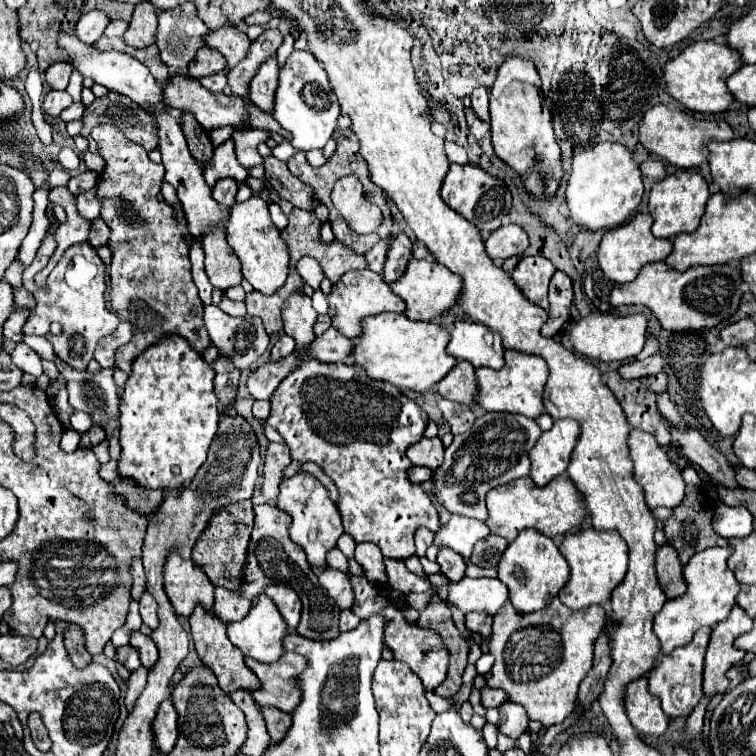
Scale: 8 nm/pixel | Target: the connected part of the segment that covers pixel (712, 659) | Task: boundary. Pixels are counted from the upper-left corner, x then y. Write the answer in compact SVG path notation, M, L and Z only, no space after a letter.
M734 605L728 619L718 623L712 629L712 637L706 649L706 663L704 663L704 693L716 695L724 693L730 685L726 679L726 671L740 661L746 653L734 649L734 639L752 629L752 619L746 615L740 605Z

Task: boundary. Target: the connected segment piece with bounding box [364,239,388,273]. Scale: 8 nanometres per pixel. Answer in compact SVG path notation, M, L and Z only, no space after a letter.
M388 239L380 241L376 247L372 247L364 257L366 257L366 263L372 271L376 273L382 273L382 267L384 267L384 255L386 255L386 249L388 249Z

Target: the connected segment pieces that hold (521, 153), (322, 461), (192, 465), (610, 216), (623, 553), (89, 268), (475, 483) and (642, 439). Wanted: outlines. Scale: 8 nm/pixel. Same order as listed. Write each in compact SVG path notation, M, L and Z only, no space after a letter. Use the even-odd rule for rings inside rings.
M518 55L504 57L498 67L496 83L490 89L490 133L494 153L516 169L524 185L536 197L554 195L564 175L560 163L560 147L552 131L552 115L542 111L542 91L536 65Z
M304 355L304 363L280 383L280 387L270 397L272 413L266 419L286 441L292 453L292 463L284 471L284 477L292 477L300 471L300 465L314 461L324 469L324 473L336 483L340 491L338 511L344 519L344 529L350 533L356 543L370 541L376 543L384 557L408 559L414 555L414 531L418 527L428 527L438 531L440 519L438 513L420 485L410 483L408 469L412 467L406 457L408 445L416 443L424 435L428 417L422 417L420 407L408 399L400 389L390 383L368 379L364 371L352 365L324 365L314 361L310 355Z
M162 337L132 361L132 373L122 393L120 475L132 477L150 489L182 487L206 461L218 417L214 369L184 337ZM140 465L148 471L140 471Z
M600 143L588 151L574 155L572 159L572 173L566 185L566 205L568 217L588 229L614 229L622 225L630 213L640 205L644 195L642 173L638 163L632 161L632 153L618 143Z
M594 527L572 531L562 539L560 553L570 565L570 579L560 589L558 599L570 609L584 609L610 601L612 591L628 571L628 547L616 531L598 531Z
M46 211L46 217L50 219L50 229L38 249L38 255L34 259L34 263L30 267L24 269L22 273L22 283L24 289L30 291L36 299L36 313L30 315L30 319L24 325L24 335L40 335L44 339L48 339L56 351L56 355L66 363L72 365L76 369L86 369L88 361L92 359L92 353L96 349L96 343L104 337L110 335L120 319L116 317L116 313L112 313L106 303L104 303L104 291L106 291L106 269L104 263L100 261L100 257L96 255L96 249L92 245L84 243L76 243L72 247L66 249L66 253L62 255L60 263L54 267L54 271L48 275L48 293L42 293L36 285L34 285L34 275L48 263L50 255L52 255L52 223L56 221L54 213ZM52 323L60 323L62 325L62 333L54 335L50 331Z
M486 413L478 417L466 433L456 435L452 445L446 447L446 459L432 475L434 493L440 505L444 505L450 513L484 521L488 515L484 505L486 493L498 485L510 483L520 477L528 477L528 451L534 447L540 433L542 431L536 425L536 421L524 415Z
M632 429L628 433L628 441L626 443L628 443L630 459L632 459L632 465L634 465L634 469L632 469L634 481L642 487L646 505L650 509L656 509L656 507L670 507L670 509L674 509L676 505L680 505L682 499L684 499L682 469L668 461L666 449L660 447L656 443L656 439L652 439L652 435L646 433L646 431L642 431L642 429Z

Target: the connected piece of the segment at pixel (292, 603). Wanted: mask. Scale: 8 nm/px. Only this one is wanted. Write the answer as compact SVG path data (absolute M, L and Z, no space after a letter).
M272 585L264 593L276 603L280 615L288 623L288 629L294 631L300 621L300 611L302 611L302 601L300 601L298 593L284 585Z

